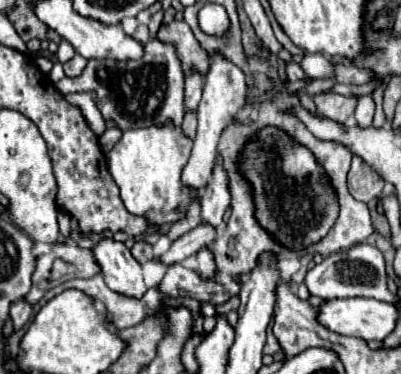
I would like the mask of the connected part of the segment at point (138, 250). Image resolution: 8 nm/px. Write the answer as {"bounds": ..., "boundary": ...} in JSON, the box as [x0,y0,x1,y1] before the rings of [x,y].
{"bounds":[132,241,154,263],"boundary":[[[142,241],[134,243],[134,247],[132,247],[132,255],[134,255],[134,259],[136,259],[138,263],[146,263],[146,261],[154,259],[152,247],[150,247],[148,243],[142,243]]]}

